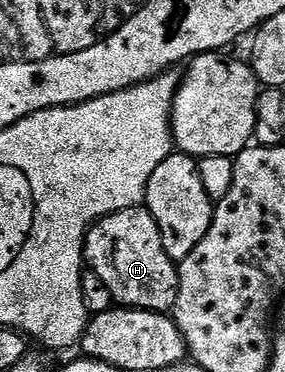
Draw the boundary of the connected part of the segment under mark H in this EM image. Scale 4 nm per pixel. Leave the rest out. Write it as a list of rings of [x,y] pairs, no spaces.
[[[132,207],[111,213],[95,223],[85,238],[88,270],[99,273],[103,285],[111,289],[114,304],[134,311],[172,312],[179,285],[178,264],[167,257],[163,237],[148,207]]]

